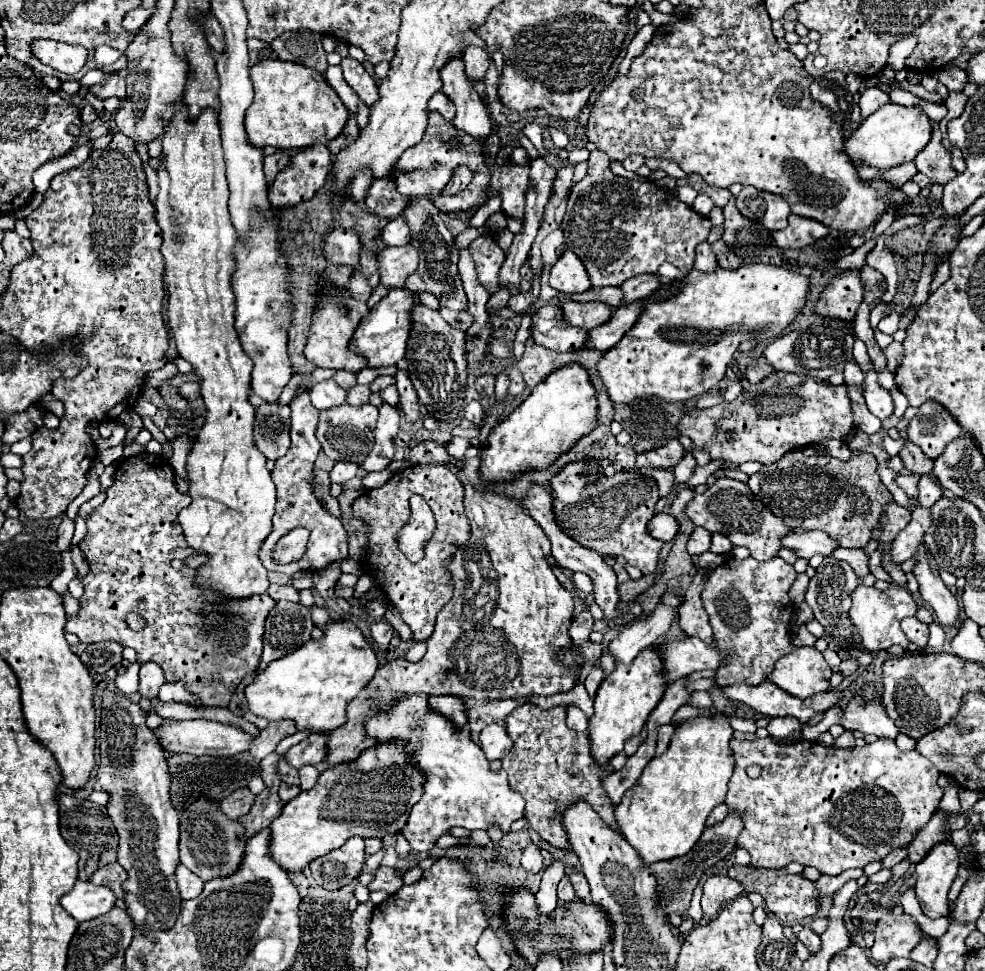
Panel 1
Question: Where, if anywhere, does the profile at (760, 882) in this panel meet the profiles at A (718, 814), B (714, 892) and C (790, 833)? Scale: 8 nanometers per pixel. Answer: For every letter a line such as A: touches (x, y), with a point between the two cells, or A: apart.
A: apart
B: touches (737, 881)
C: touches (766, 867)

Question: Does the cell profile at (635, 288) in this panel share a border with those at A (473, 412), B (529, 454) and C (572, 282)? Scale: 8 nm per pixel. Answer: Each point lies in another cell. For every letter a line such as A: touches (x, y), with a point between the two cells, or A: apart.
A: apart
B: apart
C: apart

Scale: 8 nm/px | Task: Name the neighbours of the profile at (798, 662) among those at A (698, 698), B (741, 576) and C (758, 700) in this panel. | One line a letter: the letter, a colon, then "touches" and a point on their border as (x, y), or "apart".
A: apart
B: touches (777, 660)
C: touches (794, 695)

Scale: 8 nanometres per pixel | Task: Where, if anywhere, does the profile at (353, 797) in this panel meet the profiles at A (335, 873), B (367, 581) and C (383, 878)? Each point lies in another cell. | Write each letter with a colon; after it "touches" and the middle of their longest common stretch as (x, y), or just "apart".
A: touches (337, 847)
B: apart
C: apart

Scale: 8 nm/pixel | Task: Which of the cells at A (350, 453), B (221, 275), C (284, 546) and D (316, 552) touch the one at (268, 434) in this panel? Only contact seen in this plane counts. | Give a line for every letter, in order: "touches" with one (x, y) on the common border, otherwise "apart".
A: apart
B: touches (254, 436)
C: apart
D: touches (288, 434)

